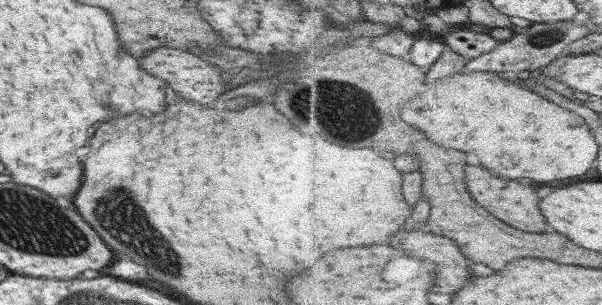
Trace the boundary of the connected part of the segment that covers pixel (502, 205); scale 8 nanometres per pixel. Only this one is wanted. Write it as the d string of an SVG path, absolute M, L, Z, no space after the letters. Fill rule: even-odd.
M469 166L467 172L469 172L468 185L473 198L507 224L525 232L539 233L553 232L555 230L553 226L549 226L549 222L547 222L547 218L545 218L545 214L541 210L541 196L537 192L537 188L525 186L525 184L519 184L519 182L513 182L513 180L509 182L509 180L497 178L497 176L493 176L491 172L487 172L481 166Z

